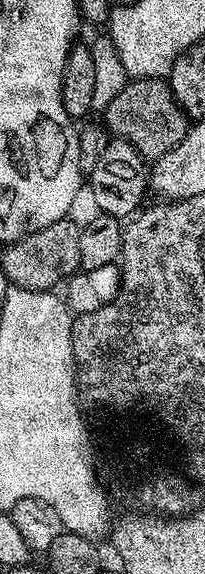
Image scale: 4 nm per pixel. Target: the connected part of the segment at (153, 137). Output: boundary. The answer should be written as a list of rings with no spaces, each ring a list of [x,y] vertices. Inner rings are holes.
[[[131,79],[112,98],[112,102],[104,105],[106,120],[104,127],[111,137],[125,140],[147,161],[153,162],[172,150],[186,137],[188,117],[170,93],[169,83],[160,80]]]

